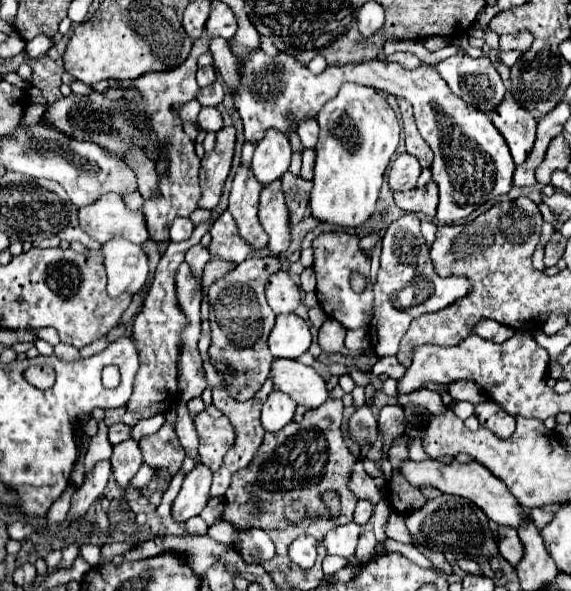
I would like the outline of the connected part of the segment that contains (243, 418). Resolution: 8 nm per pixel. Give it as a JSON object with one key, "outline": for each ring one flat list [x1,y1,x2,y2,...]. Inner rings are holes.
{"outline":[[268,376,268,380,264,382,264,386,262,386,248,402,234,402,234,400,226,394,224,386,216,386,216,388,212,390,214,400,216,400,216,402,214,402,216,408,230,418,230,422,232,422,232,426,234,426,234,430,236,430,236,440,234,440,232,448,224,454,224,464,213,474,210,496,224,496,228,486,230,486,230,482,232,482,232,476,234,476,238,470,242,470,244,466,250,464,250,460,254,458,254,452,256,452,258,446,262,444,264,428,262,428,262,422,260,422,260,410,262,410,262,404,264,404,264,400,266,400,266,396,268,396,270,390,272,390,272,376]]}

